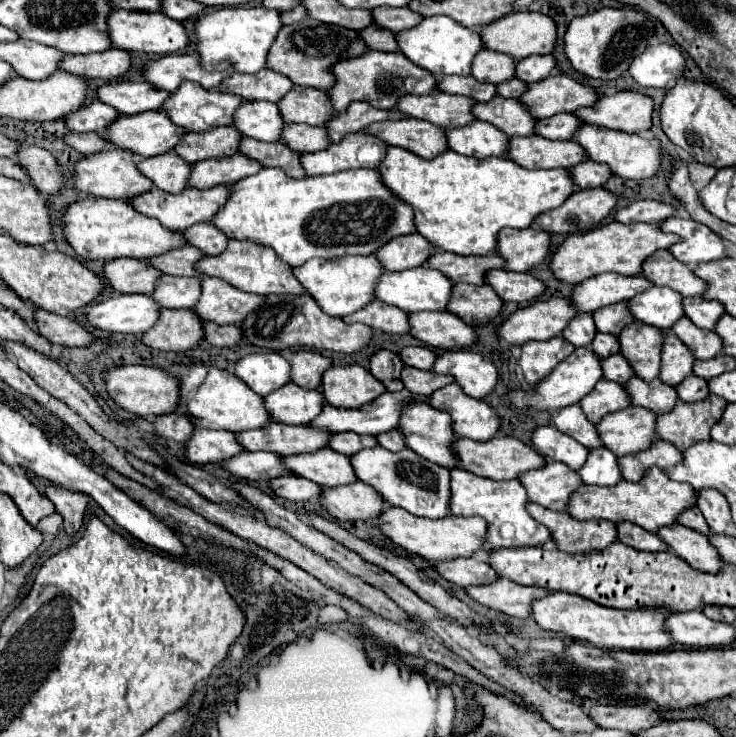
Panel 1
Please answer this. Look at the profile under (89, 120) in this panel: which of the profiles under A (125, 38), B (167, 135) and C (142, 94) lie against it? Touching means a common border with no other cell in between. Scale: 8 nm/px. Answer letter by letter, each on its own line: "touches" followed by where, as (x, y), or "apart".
A: apart
B: touches (111, 124)
C: touches (110, 105)

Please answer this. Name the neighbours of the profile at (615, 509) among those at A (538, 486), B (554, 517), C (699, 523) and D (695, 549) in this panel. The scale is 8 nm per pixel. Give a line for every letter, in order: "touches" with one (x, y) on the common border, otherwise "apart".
A: touches (572, 494)
B: touches (590, 519)
C: touches (684, 509)
D: touches (666, 526)

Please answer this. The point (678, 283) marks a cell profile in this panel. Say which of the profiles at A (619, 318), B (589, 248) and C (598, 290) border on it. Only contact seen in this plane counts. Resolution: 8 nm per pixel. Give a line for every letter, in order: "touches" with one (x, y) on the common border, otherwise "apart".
A: apart
B: touches (649, 255)
C: touches (649, 279)

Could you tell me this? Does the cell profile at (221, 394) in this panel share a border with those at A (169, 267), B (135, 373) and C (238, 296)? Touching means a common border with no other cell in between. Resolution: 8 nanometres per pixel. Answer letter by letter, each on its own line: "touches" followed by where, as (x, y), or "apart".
A: apart
B: touches (178, 389)
C: apart

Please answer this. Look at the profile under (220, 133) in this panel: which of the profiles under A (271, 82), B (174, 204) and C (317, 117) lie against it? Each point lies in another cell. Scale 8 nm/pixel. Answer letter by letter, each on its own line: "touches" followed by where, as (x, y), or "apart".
A: apart
B: apart
C: apart

